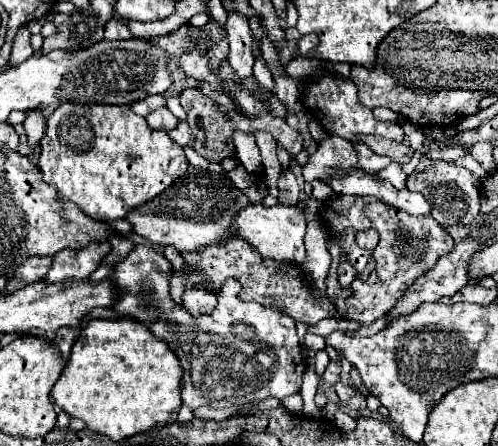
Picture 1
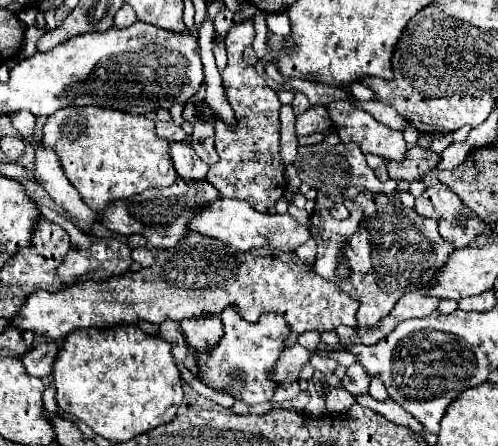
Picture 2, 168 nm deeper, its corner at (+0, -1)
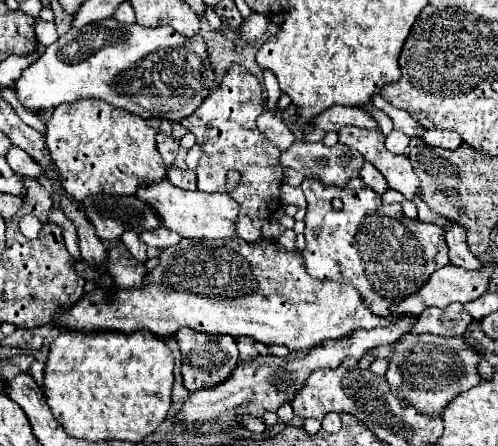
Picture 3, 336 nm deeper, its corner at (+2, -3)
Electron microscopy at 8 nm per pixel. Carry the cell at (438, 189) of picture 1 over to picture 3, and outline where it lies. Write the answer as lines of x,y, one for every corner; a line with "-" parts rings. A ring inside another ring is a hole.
448,220
446,224
446,244
450,248
450,262
468,270
476,270
480,268
480,260
468,250
468,242
466,242
466,234
464,234
464,226
456,226
456,222

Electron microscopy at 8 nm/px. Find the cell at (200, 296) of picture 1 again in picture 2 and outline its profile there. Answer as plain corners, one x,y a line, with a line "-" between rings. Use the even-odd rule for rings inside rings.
206,316
206,320
182,320
180,322
186,344
198,352
200,360
206,360
206,354
218,346
224,336
224,326
220,316

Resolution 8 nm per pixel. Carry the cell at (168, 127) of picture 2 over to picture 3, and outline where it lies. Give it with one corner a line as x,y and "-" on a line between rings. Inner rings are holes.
162,132
156,134
156,142
158,142
158,152
162,154
162,160
166,166
174,164
174,158
176,158
176,152
180,148
180,140
176,140
174,136
166,136

